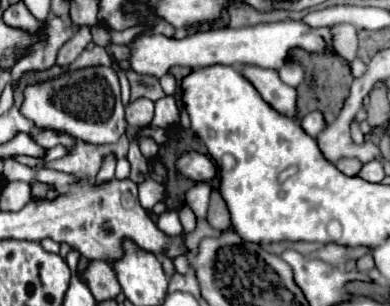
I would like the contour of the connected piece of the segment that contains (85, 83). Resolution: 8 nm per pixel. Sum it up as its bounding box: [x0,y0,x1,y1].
[21,66,129,144]

